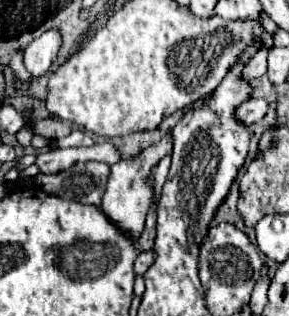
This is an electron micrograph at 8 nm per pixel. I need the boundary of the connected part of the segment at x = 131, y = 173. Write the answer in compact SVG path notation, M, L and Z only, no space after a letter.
M167 133L159 143L151 145L149 149L145 149L137 159L133 159L133 161L121 159L119 163L115 163L111 167L111 175L109 175L109 181L107 181L107 191L103 195L101 211L105 213L105 217L121 233L125 233L127 237L131 237L133 241L137 241L141 237L143 227L145 227L145 215L147 215L147 209L151 205L151 189L147 185L151 169L161 161L161 157L171 149L171 145L173 145L171 143L171 133Z

